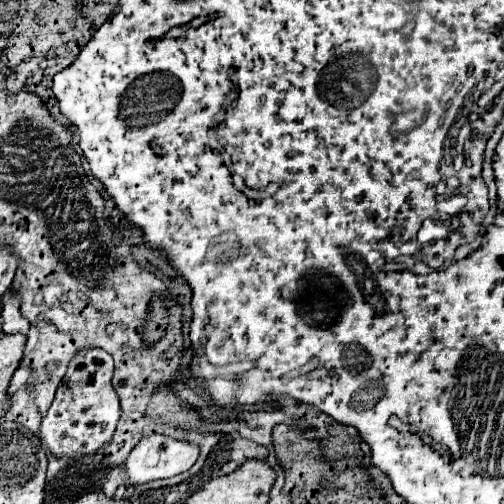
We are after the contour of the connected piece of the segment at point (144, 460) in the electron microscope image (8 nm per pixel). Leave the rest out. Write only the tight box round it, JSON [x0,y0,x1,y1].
[122,434,198,488]

